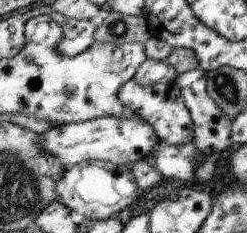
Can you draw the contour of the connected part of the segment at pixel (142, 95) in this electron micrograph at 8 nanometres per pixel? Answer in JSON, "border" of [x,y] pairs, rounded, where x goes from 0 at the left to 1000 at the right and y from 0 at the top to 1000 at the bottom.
{"border":[[[538,339],[482,386],[482,429],[506,455],[522,455],[530,472],[571,489],[583,515],[619,541],[619,558],[648,601],[680,622],[725,627],[785,601],[781,519],[713,343],[579,369],[579,356],[563,361],[555,343]]]}

